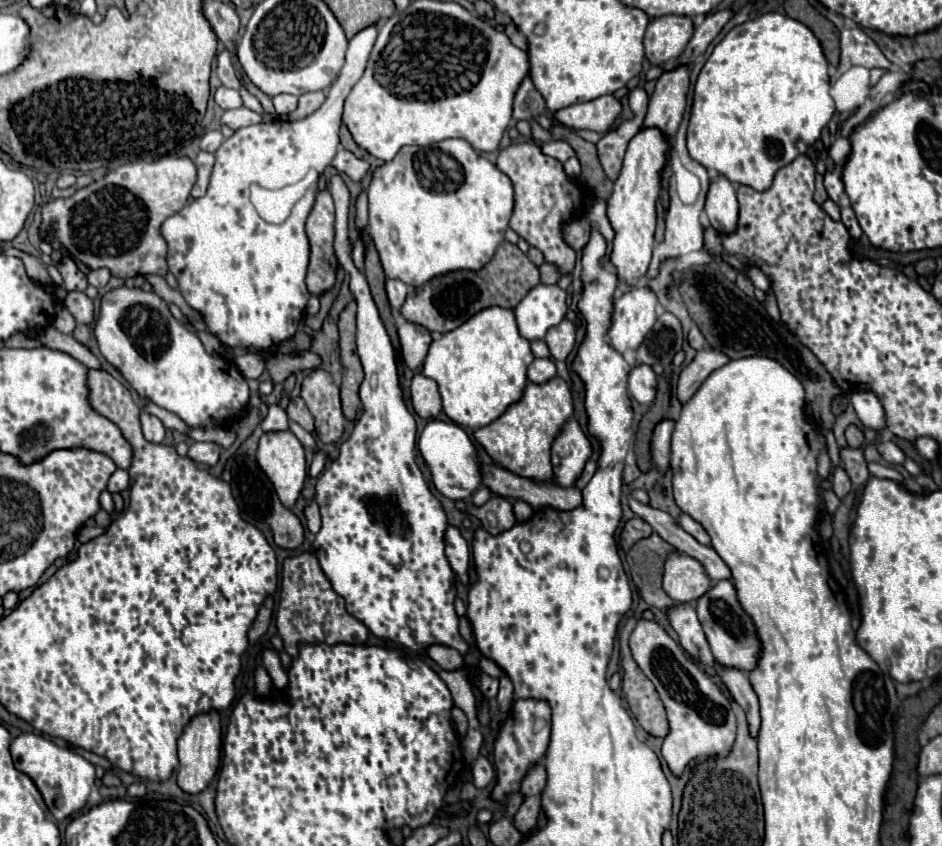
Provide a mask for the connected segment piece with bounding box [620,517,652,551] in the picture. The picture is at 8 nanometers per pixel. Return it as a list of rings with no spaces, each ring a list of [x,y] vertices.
[[[634,517],[624,525],[620,541],[622,541],[622,547],[628,551],[636,541],[650,537],[650,535],[652,535],[652,527],[646,521],[642,521],[640,517]]]

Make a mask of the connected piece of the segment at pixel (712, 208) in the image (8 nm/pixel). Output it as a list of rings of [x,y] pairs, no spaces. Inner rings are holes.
[[[724,175],[710,179],[710,189],[706,195],[704,209],[706,209],[706,215],[710,219],[710,225],[716,231],[732,233],[732,229],[736,229],[736,217],[738,217],[736,191]]]

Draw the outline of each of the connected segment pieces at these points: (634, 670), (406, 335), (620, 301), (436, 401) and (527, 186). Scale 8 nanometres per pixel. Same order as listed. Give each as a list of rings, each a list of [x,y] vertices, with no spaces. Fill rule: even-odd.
[[[636,617],[628,619],[626,625],[620,629],[620,655],[622,655],[622,669],[624,669],[622,691],[626,695],[632,715],[642,725],[642,729],[654,737],[664,739],[670,733],[666,709],[664,709],[652,681],[648,681],[648,677],[642,673],[642,669],[630,657],[628,635],[632,633],[636,621],[638,621]]]
[[[410,321],[398,323],[398,337],[400,337],[400,353],[406,367],[416,369],[422,365],[428,345],[432,343],[432,335],[422,325],[412,325]]]
[[[632,287],[614,299],[610,345],[620,353],[638,349],[656,323],[656,305],[658,297],[650,287]]]
[[[416,373],[412,379],[412,407],[422,419],[436,419],[442,413],[438,385],[422,373]]]
[[[532,140],[512,142],[498,155],[496,167],[510,177],[514,185],[514,211],[510,217],[510,227],[528,241],[528,245],[538,247],[548,263],[556,263],[562,273],[574,269],[576,253],[562,239],[562,225],[572,217],[584,213],[590,193],[586,185],[566,177],[564,167],[554,157],[544,157],[540,147]]]

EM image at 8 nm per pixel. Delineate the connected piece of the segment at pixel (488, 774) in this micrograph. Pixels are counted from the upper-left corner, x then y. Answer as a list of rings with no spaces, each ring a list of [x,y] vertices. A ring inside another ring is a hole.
[[[478,757],[472,765],[472,777],[474,777],[476,787],[488,787],[494,781],[492,763],[486,757]]]

